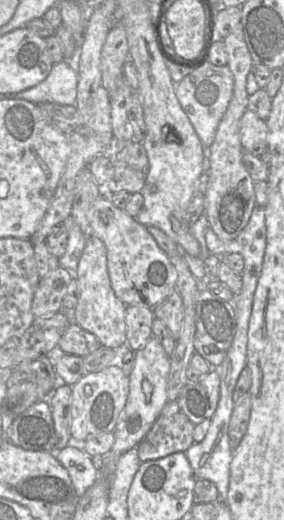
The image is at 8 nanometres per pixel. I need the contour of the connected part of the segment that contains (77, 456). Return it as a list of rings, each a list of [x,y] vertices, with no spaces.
[[[66,446],[56,454],[56,457],[68,471],[78,497],[82,496],[99,477],[99,470],[94,467],[92,456],[77,447]]]

